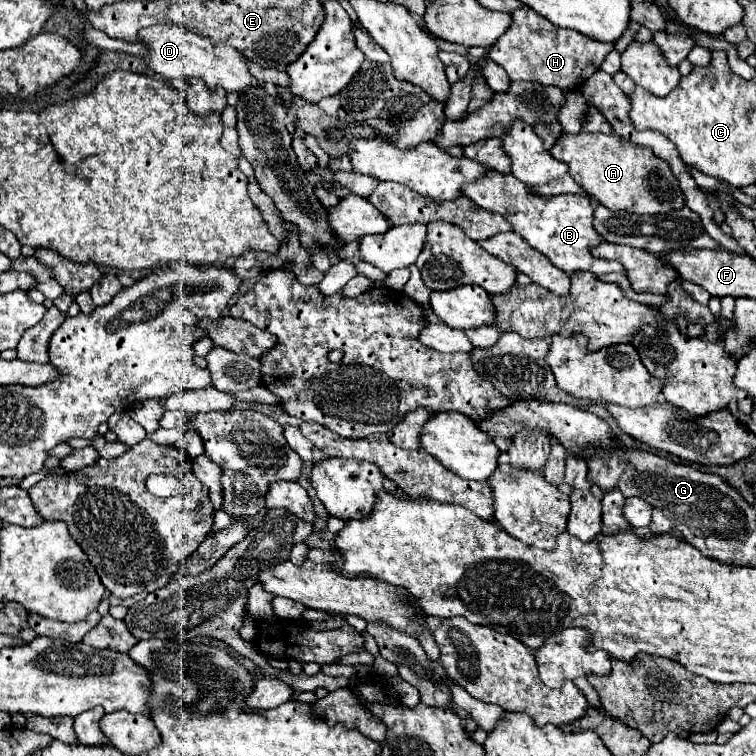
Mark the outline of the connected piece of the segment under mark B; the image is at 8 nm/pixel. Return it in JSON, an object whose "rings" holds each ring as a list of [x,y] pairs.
{"rings":[[[493,170],[487,172],[481,180],[465,184],[465,188],[461,188],[461,194],[479,204],[481,208],[505,216],[505,220],[513,226],[515,234],[519,234],[529,246],[545,254],[553,266],[567,274],[573,274],[577,270],[587,270],[591,274],[625,272],[619,262],[593,258],[589,254],[589,246],[601,244],[603,238],[593,228],[593,204],[583,194],[537,196],[513,174],[499,174]]]}

